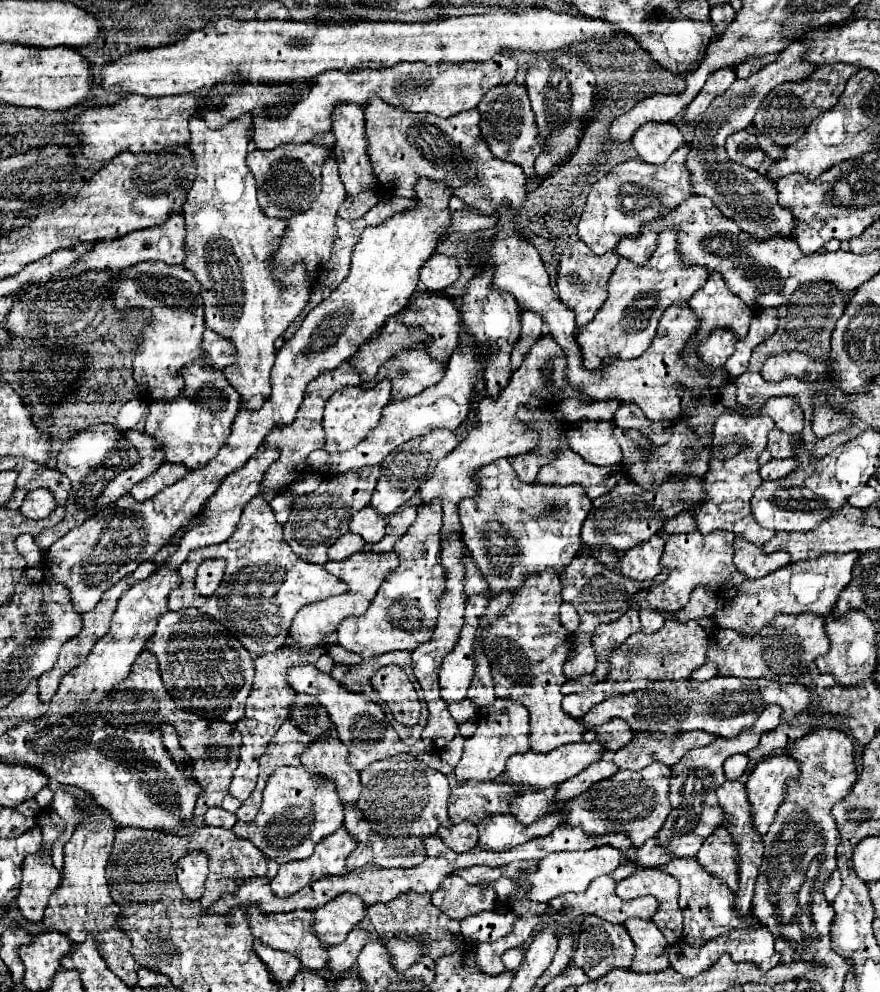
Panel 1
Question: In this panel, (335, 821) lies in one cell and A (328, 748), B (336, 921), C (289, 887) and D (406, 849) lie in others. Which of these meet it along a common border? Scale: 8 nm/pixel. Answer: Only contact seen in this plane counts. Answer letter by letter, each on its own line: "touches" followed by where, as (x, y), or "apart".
A: touches (325, 780)
B: apart
C: touches (313, 848)
D: touches (343, 816)

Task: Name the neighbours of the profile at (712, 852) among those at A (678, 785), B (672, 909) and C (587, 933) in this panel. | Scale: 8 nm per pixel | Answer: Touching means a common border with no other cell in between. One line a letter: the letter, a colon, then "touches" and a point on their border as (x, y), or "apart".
A: touches (707, 837)
B: apart
C: apart

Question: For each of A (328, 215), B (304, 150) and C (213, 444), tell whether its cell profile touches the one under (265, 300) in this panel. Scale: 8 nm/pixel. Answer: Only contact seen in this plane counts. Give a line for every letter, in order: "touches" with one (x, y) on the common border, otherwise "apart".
A: touches (278, 249)
B: touches (256, 191)
C: touches (238, 394)

